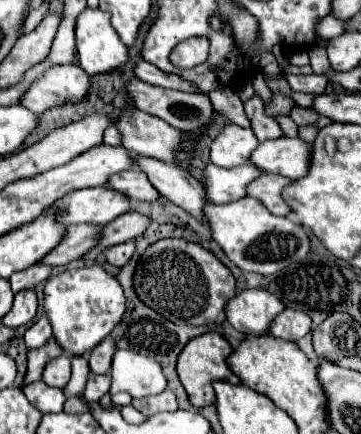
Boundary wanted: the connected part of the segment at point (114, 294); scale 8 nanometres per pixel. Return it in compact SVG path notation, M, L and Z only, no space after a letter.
M99 264L71 268L45 282L43 308L53 328L53 338L69 356L89 354L101 344L111 330L121 322L125 312L125 296L119 282Z

